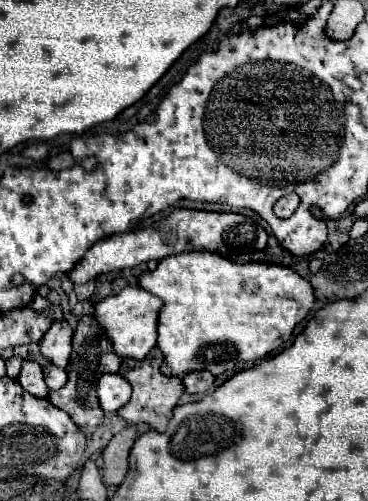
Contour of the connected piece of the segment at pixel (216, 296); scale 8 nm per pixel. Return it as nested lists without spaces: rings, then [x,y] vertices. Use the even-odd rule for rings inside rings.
[[[190,251],[162,259],[154,271],[138,275],[138,285],[164,301],[158,313],[158,341],[156,347],[164,353],[164,375],[184,377],[192,371],[210,371],[216,379],[238,373],[246,363],[260,361],[280,345],[284,345],[294,327],[310,313],[314,291],[310,281],[300,277],[294,269],[272,263],[236,263],[210,251]]]

